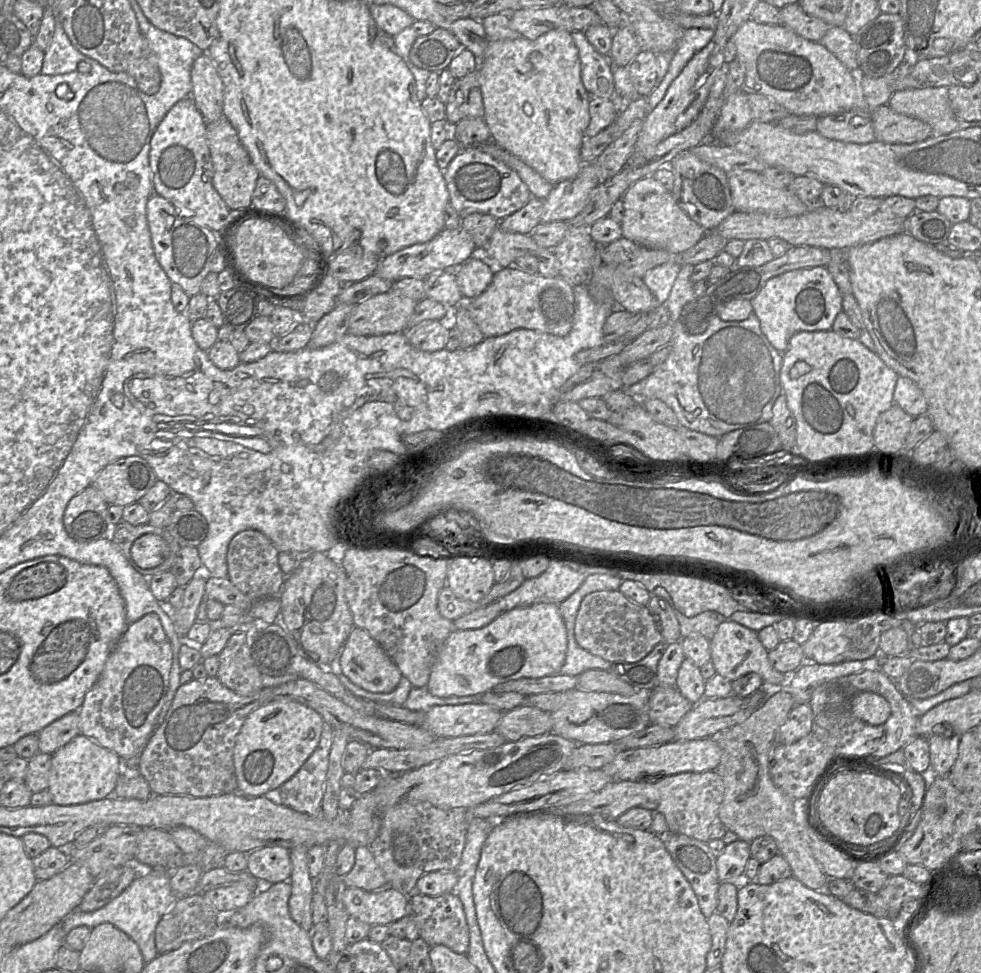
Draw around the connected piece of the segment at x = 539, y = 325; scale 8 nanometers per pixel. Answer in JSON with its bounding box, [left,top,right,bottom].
[465,266,575,338]

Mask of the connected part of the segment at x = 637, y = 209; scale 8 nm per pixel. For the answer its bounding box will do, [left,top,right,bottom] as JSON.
[622,176,706,253]

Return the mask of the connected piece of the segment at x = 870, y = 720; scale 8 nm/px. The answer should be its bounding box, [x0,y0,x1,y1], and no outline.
[850,692,891,726]

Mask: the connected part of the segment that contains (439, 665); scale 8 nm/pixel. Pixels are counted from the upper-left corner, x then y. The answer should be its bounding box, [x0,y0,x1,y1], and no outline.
[427,603,567,697]

